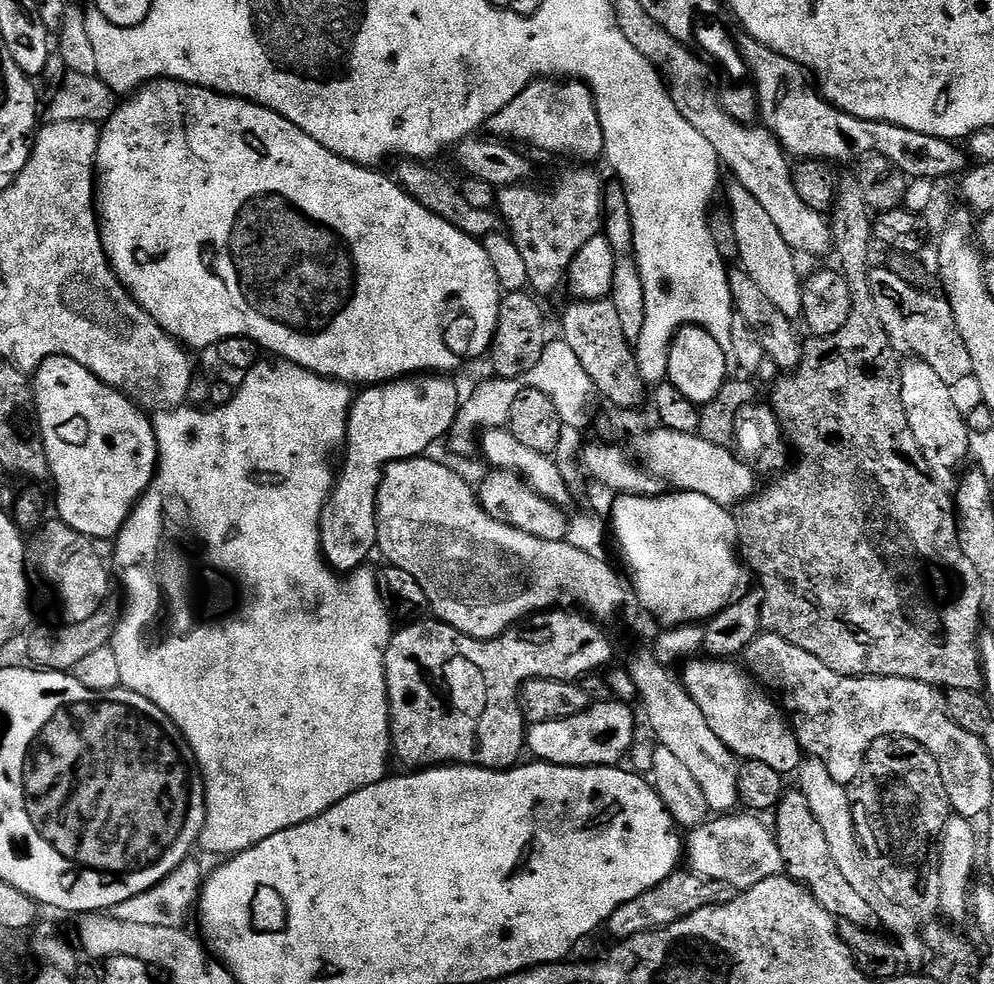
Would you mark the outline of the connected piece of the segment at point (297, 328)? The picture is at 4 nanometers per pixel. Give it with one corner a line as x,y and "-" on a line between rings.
161,78
151,84
145,84
135,94
129,95
112,113
110,119
103,121
100,128
100,142
96,155
96,210
100,221
100,237
104,243
104,252
108,256
108,262
112,265
116,277
122,281
126,291
142,306
142,310
146,310
146,314
150,314
158,321
164,332
167,332
173,340
179,340
189,349
208,347
211,349
224,340
243,336
244,339
251,340
257,348
273,357
288,360
292,364
302,366
308,372
315,372
317,376
343,382
349,386
357,386
356,384
375,386
386,384
390,380
411,378
417,374
452,374
455,368
462,367
467,360
476,360
479,356
487,357
489,355
492,339
498,326
502,289
498,282
498,274
494,274
490,254
485,250
483,243
475,237
462,234
460,230
450,226
442,218
438,218
438,214
434,214
426,206
419,204
413,196
409,196
396,183
391,175
383,176
380,170
373,170
371,167
361,164
352,164
349,160
343,160
341,156
335,156
333,152
326,150
318,142
314,142
314,138
310,138
310,134
298,130
298,126
294,126
294,122
282,118
278,113
264,108
261,104
253,104
250,100
239,100
237,96
221,96
219,92
211,92
209,88
198,88
175,79

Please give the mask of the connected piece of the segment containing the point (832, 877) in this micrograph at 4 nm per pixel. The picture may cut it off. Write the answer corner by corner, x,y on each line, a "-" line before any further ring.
799,790
785,791
780,805
774,809
775,816
774,835
787,875
804,885
837,921
845,920
863,928
872,928
877,923
876,914
866,902
866,898
862,898
862,894
858,894
858,890
854,890
854,886
846,882
842,870
838,870
838,862
834,862
834,854
830,854
826,834
822,834
822,826
818,826
818,818
814,810
810,810
810,802
806,802

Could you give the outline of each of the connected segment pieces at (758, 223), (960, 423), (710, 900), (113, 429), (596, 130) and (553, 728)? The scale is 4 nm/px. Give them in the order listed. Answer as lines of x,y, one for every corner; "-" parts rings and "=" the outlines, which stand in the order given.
737,182
730,184
726,208
732,217
740,251
738,260
743,271
748,272
750,278
754,278
754,282
758,282
762,294
766,294
766,298
770,298
770,302
774,303
782,314
786,314
789,318
799,317
803,306
802,276
800,278
800,272
796,269
797,257
794,251
782,240
782,235
771,222
769,215
762,210
758,198
754,198
749,190
=
908,358
901,363
900,381
902,382
902,406
906,410
906,418
910,422
910,430
914,430
914,442
922,450
925,458
941,456
952,464
960,464
969,459
968,436
970,429
965,413
960,413
956,400
952,397
953,389
926,362
=
683,870
672,873
657,887
644,892
636,899
624,903
622,907
614,910
607,922
607,931
618,938
619,941
626,941
630,937
636,937
639,933
656,931
666,928
673,922
681,920
690,913
696,913
700,908
713,907
717,904
728,904
735,899
736,892
726,883
700,879
692,872
=
51,356
50,359
43,360
40,363
40,367
35,369
34,372
34,391
36,394
36,423
40,425
42,442
44,443
46,458
48,459
50,480
51,483
56,483
56,512
60,515
57,516
59,523
78,530
78,534
88,537
93,542
101,542
100,540
108,539
111,541
113,538
119,537
121,530
128,524
129,517
132,515
136,505
139,504
140,497
152,486
156,476
159,454
153,421
149,417
147,420
144,417
147,415
137,405
133,404
127,396
117,392
115,388
106,386
98,377
90,374
90,370
86,370
86,366
82,366
65,356
=
537,78
533,80
510,106
498,110
487,122
487,131
492,131
493,137
504,142
521,140
524,144
533,144
544,152
553,152
556,156
569,156
572,162
592,162
588,160
601,159
604,156
604,135
598,118
598,110
592,101
592,92
587,84
579,82
565,83
565,88
559,88
552,78
=
596,702
582,714
565,720
542,722
531,725
526,732
526,748
533,752
537,761
546,764
560,764
564,768
606,768
621,763
620,759
632,748
632,739
636,736
636,720
632,717
633,709
619,702

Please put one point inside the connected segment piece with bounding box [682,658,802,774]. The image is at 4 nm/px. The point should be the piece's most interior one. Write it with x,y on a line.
747,719

